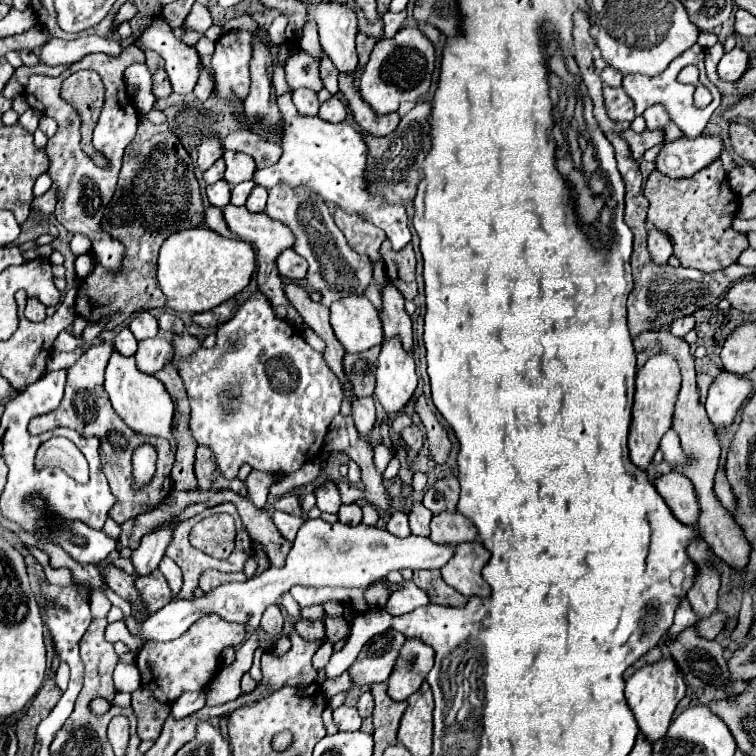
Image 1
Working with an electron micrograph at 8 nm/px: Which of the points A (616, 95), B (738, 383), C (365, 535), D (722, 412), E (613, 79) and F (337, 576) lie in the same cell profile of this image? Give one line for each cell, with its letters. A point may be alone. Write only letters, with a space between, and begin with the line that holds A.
A
B D
C F
E

